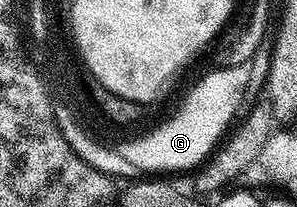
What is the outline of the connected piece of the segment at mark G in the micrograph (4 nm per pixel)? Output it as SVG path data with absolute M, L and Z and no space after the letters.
M236 62L227 68L215 67L211 71L191 86L190 93L183 98L174 116L168 117L147 136L134 136L131 149L123 149L126 156L134 160L134 164L142 164L142 168L153 168L156 174L182 172L185 168L194 170L219 147L220 141L239 115L238 107L250 84L250 68L246 62Z

